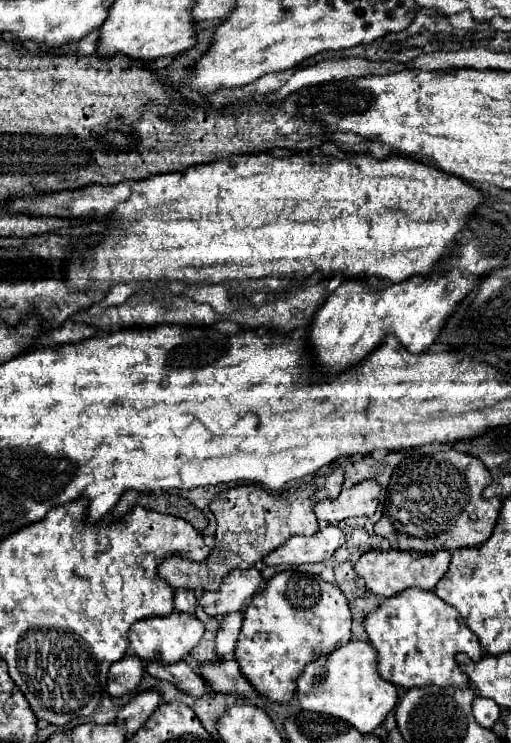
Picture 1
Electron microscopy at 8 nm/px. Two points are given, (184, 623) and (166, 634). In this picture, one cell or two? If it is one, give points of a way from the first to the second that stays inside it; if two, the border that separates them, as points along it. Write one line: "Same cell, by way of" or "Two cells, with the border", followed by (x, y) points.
Same cell, by way of (176, 633)

